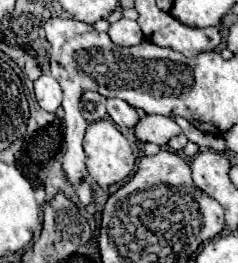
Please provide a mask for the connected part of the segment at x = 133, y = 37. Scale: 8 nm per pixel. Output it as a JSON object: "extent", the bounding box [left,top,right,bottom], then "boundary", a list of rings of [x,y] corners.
{"extent":[108,18,144,46],"boundary":[[[120,18],[118,22],[110,24],[108,34],[110,34],[112,42],[118,46],[136,46],[144,40],[144,34],[142,34],[138,22],[128,20],[128,18]]]}

